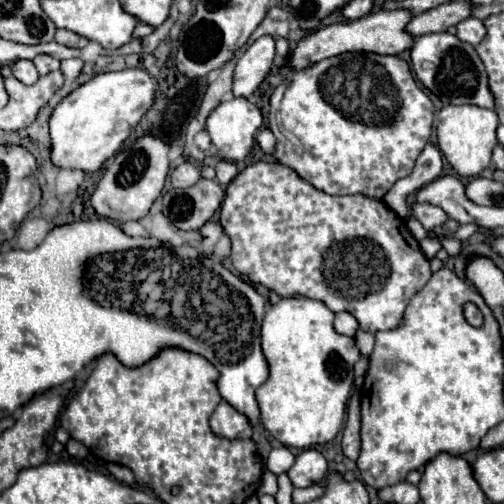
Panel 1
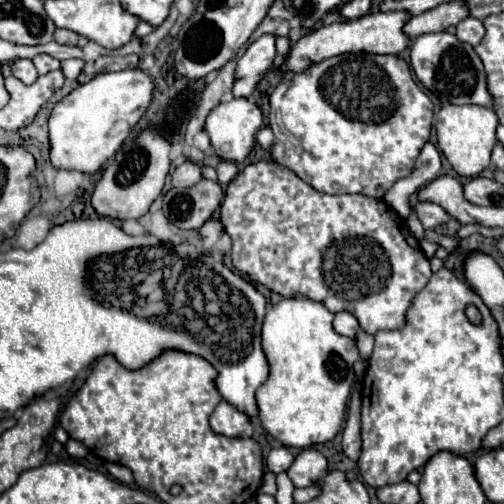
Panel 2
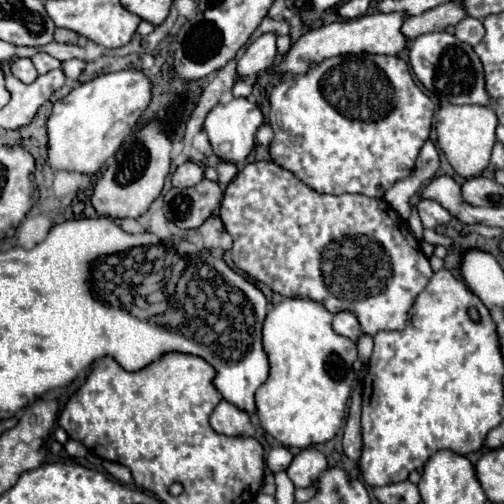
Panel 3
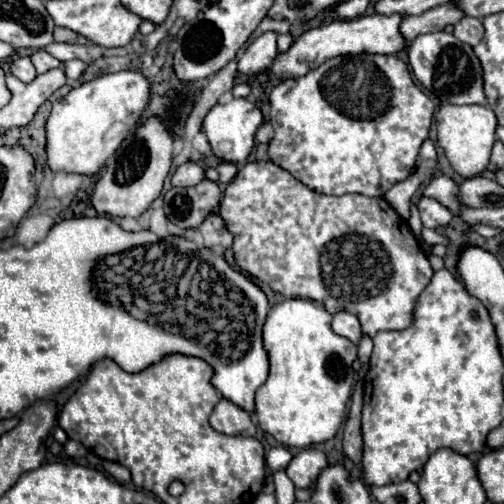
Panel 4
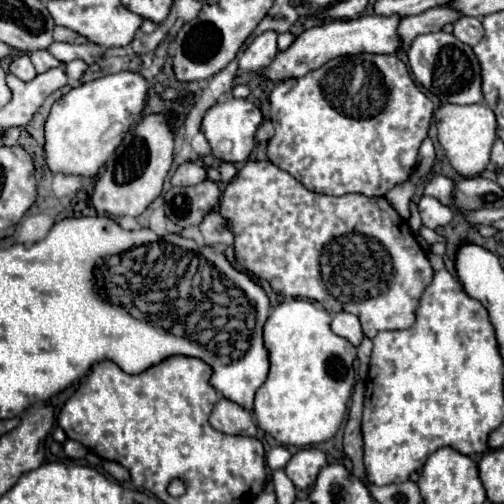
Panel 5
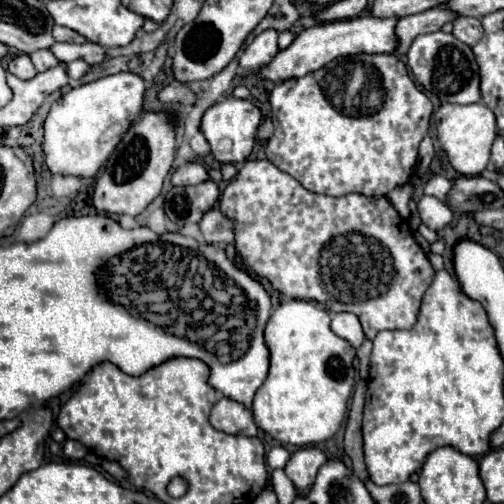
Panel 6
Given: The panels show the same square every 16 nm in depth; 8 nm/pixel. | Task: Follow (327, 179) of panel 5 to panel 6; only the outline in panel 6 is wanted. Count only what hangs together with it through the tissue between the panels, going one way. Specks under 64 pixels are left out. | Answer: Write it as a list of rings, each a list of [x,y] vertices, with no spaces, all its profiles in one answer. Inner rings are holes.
[[[358,54],[354,58],[340,58],[334,60],[332,64],[328,64],[322,70],[310,72],[302,78],[290,78],[284,80],[280,84],[274,86],[274,90],[270,92],[270,106],[272,106],[272,122],[274,122],[274,134],[266,140],[266,158],[280,168],[282,172],[290,174],[292,178],[296,178],[306,190],[316,192],[316,194],[324,194],[324,196],[346,196],[346,194],[362,194],[362,196],[386,196],[388,192],[392,192],[398,184],[406,184],[410,180],[410,176],[416,170],[416,162],[418,162],[418,144],[424,138],[424,134],[430,128],[430,116],[432,116],[432,102],[426,98],[424,92],[420,92],[416,88],[416,84],[412,82],[412,78],[408,76],[406,66],[394,56],[394,54]]]

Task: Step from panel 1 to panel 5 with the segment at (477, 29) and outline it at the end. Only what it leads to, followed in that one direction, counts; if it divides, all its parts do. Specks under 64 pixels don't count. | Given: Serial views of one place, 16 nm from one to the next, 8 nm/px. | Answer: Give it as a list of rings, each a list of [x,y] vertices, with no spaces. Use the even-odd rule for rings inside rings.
[[[460,16],[456,22],[454,22],[454,36],[468,44],[468,46],[474,46],[480,42],[480,38],[484,36],[484,28],[480,24],[478,18],[470,18],[470,16]]]

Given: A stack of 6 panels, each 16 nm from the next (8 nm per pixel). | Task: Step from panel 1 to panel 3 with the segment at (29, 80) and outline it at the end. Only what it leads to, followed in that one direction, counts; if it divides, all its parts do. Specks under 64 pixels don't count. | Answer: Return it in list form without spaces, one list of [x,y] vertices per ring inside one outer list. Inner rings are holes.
[[[16,58],[16,60],[10,64],[10,70],[12,70],[12,74],[14,74],[18,80],[22,80],[24,84],[30,84],[30,82],[36,80],[36,76],[38,76],[38,72],[36,72],[36,68],[34,68],[34,64],[32,64],[30,58]]]

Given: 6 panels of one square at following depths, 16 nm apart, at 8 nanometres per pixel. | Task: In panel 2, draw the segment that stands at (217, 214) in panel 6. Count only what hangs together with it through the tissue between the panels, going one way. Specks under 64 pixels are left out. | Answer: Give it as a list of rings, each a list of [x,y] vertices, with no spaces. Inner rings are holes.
[[[212,218],[212,220],[206,220],[202,224],[202,228],[198,230],[204,238],[204,250],[214,254],[214,256],[224,256],[226,252],[230,252],[232,248],[232,238],[224,232],[224,226],[220,224],[218,218]]]

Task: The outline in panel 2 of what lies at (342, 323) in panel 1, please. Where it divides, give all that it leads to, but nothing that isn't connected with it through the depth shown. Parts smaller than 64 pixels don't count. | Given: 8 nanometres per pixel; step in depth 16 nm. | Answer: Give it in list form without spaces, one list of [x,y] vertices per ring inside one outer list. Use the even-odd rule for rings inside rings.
[[[338,312],[334,316],[334,330],[342,336],[348,336],[348,338],[356,340],[356,336],[360,332],[360,324],[358,324],[356,316],[352,316],[350,312]]]

